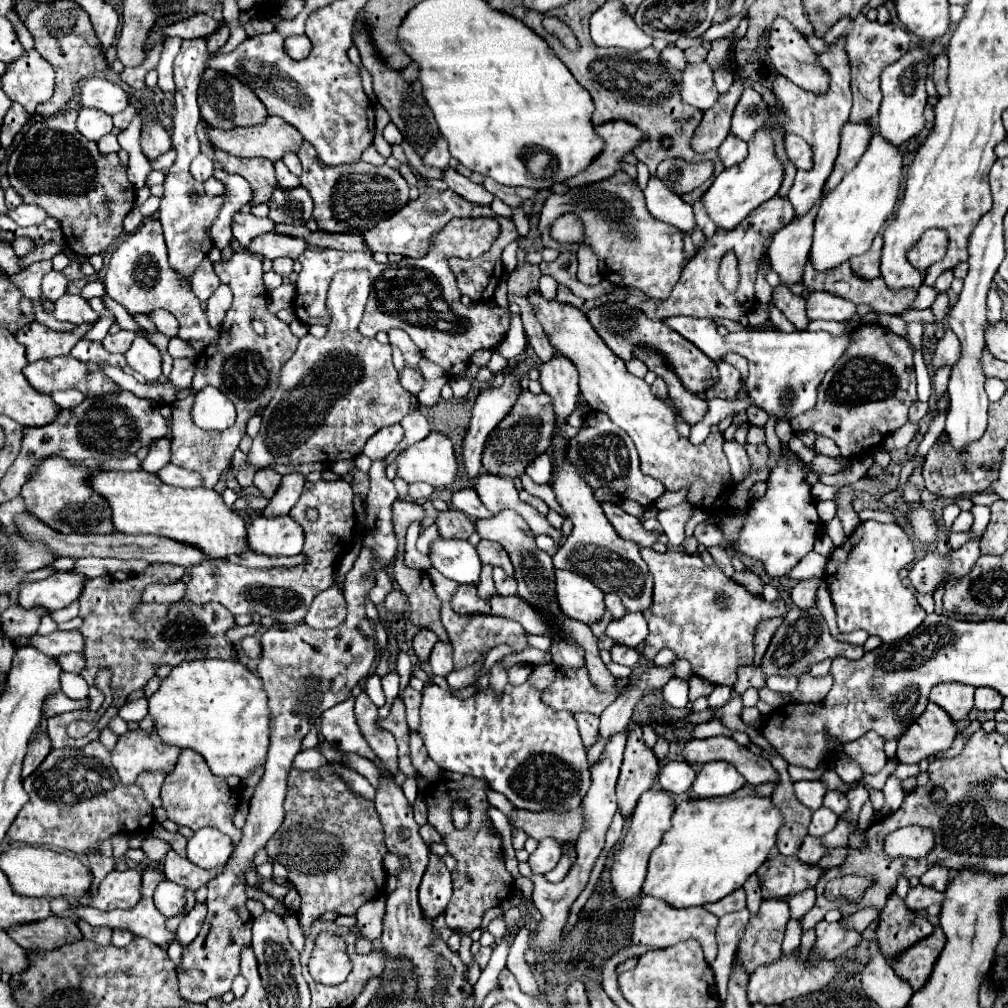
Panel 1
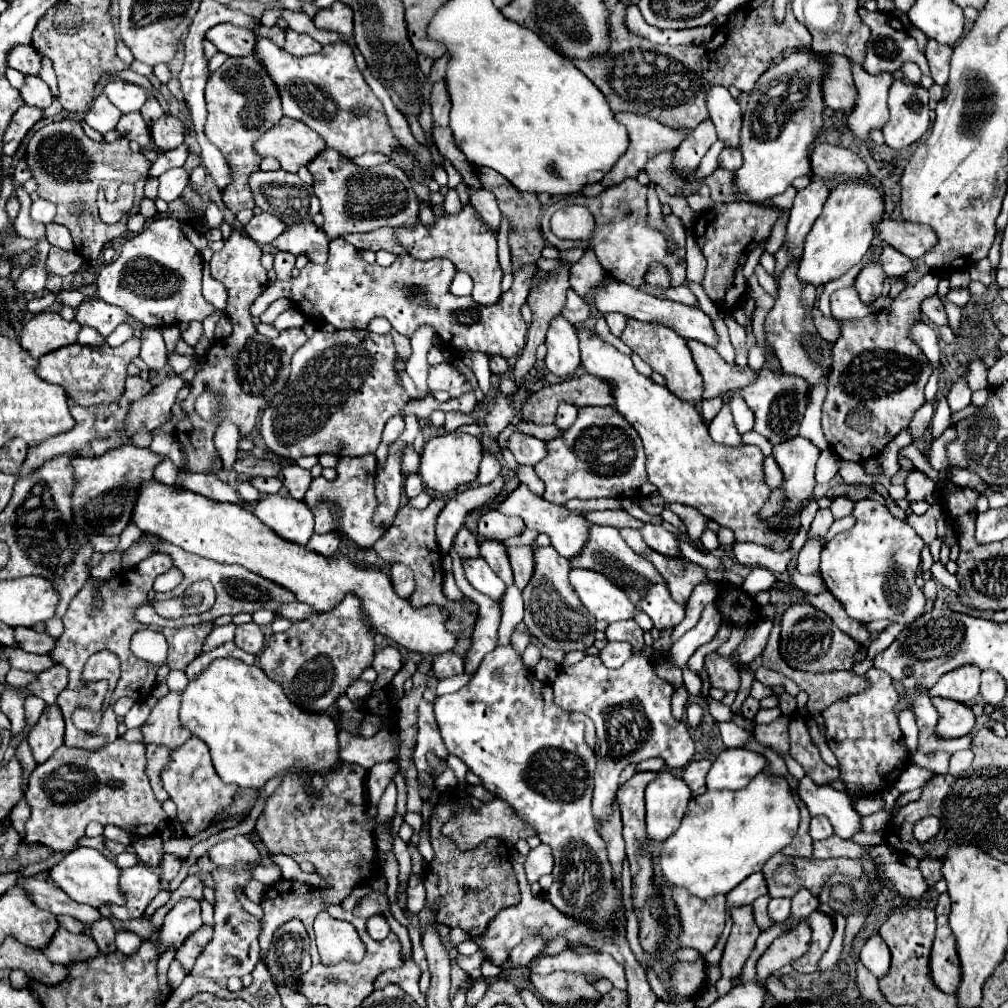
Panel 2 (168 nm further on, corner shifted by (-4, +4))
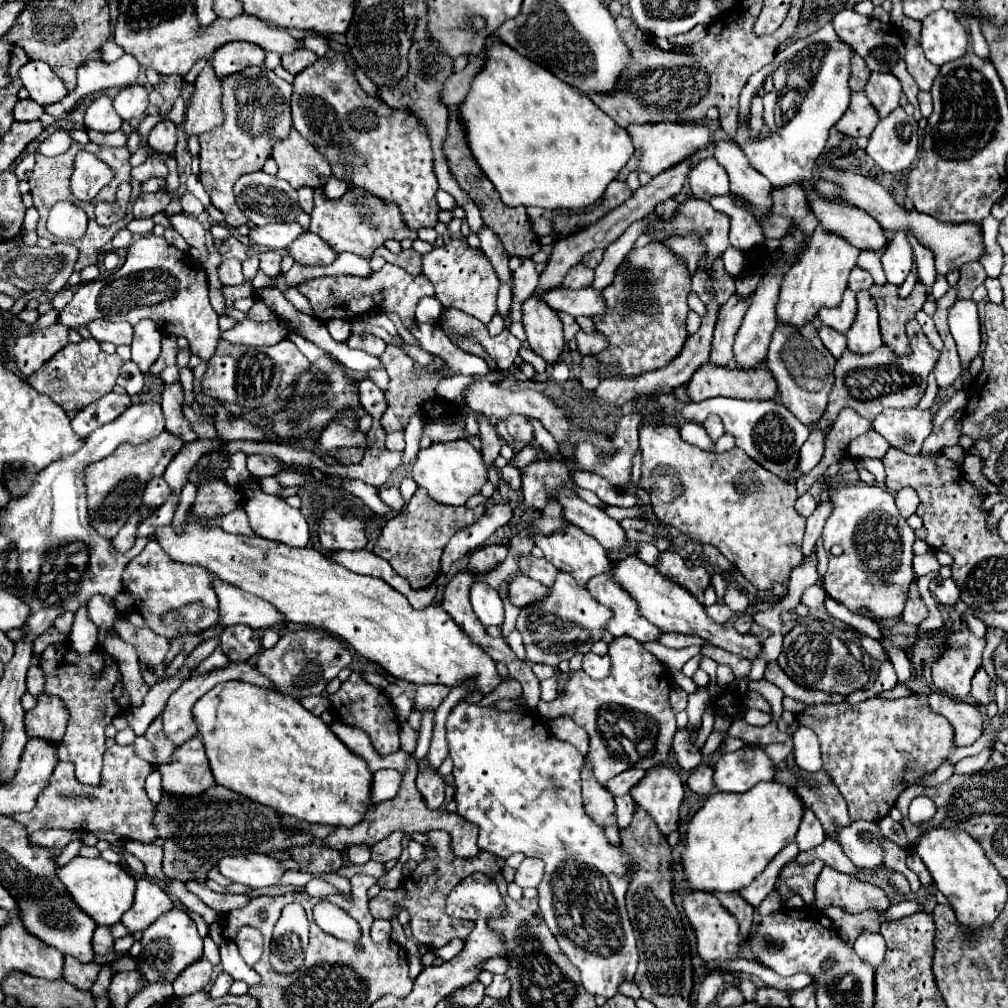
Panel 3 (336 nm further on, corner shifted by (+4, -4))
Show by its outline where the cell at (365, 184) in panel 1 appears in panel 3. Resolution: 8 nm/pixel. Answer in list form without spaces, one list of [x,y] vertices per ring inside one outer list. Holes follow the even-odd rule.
[[[322,188],[314,190],[314,210],[312,210],[312,224],[310,232],[318,234],[322,240],[326,240],[336,252],[352,252],[362,258],[372,258],[374,250],[384,244],[386,238],[394,240],[416,240],[416,232],[410,230],[400,216],[400,210],[390,204],[382,202],[380,198],[372,196],[370,192],[364,192],[360,188],[350,188],[342,198],[328,200],[322,192]]]

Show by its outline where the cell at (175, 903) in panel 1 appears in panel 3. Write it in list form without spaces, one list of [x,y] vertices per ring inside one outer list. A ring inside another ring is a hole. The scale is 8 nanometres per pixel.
[[[174,908],[172,912],[164,914],[156,920],[144,934],[142,934],[142,952],[138,956],[140,972],[148,982],[162,982],[172,984],[188,964],[202,960],[202,938],[198,936],[194,920],[184,912]]]

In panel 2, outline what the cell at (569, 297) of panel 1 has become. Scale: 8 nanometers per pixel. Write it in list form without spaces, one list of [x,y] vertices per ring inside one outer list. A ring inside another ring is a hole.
[[[570,288],[566,294],[566,304],[562,308],[562,316],[568,322],[572,322],[574,326],[578,326],[578,324],[588,320],[588,314],[590,314],[590,308],[588,308],[586,300],[580,298],[576,292],[572,292],[572,288]]]

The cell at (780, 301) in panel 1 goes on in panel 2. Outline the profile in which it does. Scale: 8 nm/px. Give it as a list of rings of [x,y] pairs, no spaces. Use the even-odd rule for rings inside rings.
[[[818,306],[812,308],[812,320],[814,320],[816,330],[820,332],[820,336],[822,336],[826,342],[834,344],[834,342],[838,340],[838,336],[840,336],[840,328],[838,328],[838,324],[836,324],[834,320],[830,320],[830,318],[824,318],[822,312],[818,310]]]

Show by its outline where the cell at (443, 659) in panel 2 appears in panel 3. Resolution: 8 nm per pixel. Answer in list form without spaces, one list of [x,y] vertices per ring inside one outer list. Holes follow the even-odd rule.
[[[428,684],[428,686],[418,686],[416,688],[416,696],[414,696],[414,708],[418,712],[426,712],[432,710],[436,712],[436,708],[444,702],[444,698],[448,696],[448,688],[442,684]]]

